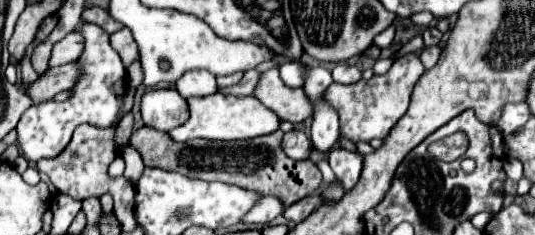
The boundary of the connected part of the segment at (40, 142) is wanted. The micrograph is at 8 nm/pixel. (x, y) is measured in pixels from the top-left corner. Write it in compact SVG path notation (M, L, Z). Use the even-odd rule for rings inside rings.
M83 23L81 33L85 37L85 51L77 63L81 65L83 77L73 87L73 97L65 103L49 101L33 105L21 115L17 125L17 141L29 161L39 161L41 157L57 157L57 153L61 153L61 149L65 149L65 145L71 141L77 125L93 123L97 127L109 127L121 109L121 97L125 95L127 85L125 65L109 45L109 35L101 27Z

